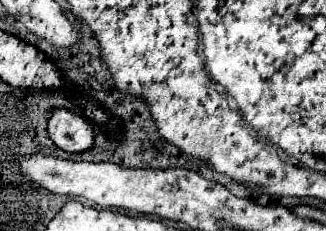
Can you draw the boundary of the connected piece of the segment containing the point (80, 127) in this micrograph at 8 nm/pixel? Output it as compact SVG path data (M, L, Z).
M57 108L49 118L49 138L65 152L81 154L93 148L93 126L79 114Z

